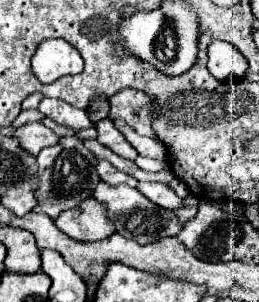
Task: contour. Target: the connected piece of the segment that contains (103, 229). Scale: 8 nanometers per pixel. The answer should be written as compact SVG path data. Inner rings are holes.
M93 197L85 199L77 209L69 209L55 219L55 225L75 241L101 241L115 233L115 225L107 217L107 207Z

